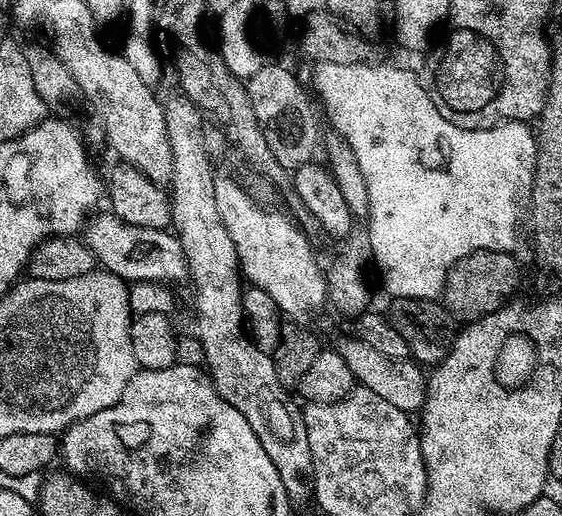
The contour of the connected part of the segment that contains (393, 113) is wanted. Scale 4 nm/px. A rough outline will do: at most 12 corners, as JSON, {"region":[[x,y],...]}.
{"region":[[316,64],[365,226],[435,281],[510,250],[522,121],[462,129],[419,77]]}

